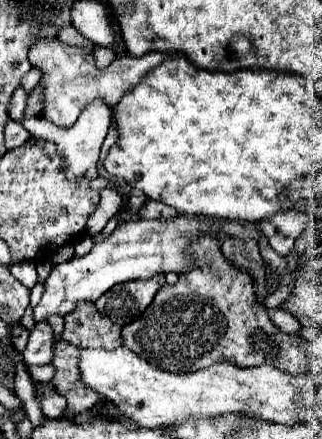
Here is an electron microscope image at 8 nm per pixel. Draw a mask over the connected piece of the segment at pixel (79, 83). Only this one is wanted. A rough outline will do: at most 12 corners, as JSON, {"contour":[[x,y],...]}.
{"contour":[[36,41],[42,117],[72,127],[94,99],[114,107],[168,53],[122,55],[92,53]]}

